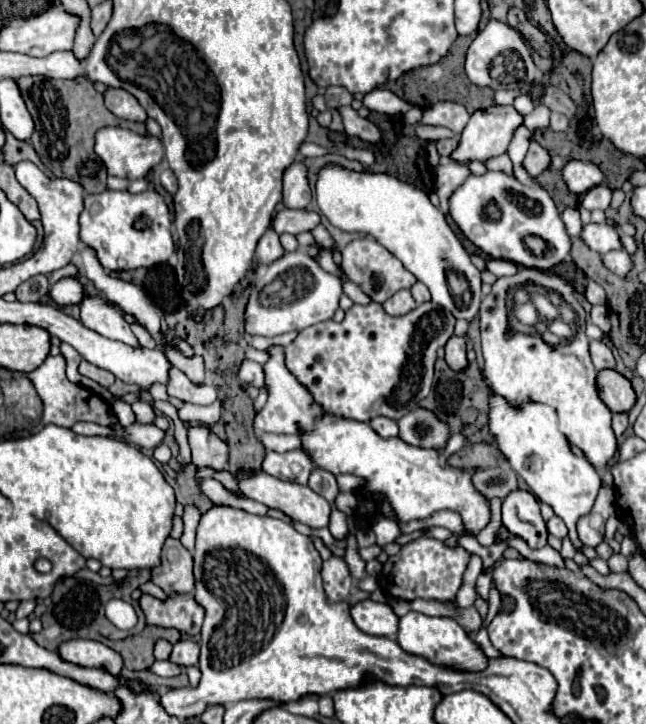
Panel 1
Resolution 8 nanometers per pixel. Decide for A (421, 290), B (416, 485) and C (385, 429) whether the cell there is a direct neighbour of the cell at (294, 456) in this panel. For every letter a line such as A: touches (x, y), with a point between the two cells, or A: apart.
A: apart
B: touches (309, 456)
C: apart

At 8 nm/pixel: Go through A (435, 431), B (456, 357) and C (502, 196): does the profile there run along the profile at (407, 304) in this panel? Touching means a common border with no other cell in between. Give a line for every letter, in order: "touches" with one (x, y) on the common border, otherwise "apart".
A: apart
B: apart
C: apart

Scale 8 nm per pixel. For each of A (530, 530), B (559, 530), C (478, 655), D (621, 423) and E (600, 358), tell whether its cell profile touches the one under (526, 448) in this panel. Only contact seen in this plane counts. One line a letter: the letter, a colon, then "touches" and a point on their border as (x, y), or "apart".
A: touches (535, 495)
B: touches (563, 522)
C: apart
D: apart
E: apart

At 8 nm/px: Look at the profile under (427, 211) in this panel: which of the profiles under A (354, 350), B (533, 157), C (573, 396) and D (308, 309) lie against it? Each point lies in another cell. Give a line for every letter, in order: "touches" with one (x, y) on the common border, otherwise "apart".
A: touches (444, 309)
B: apart
C: touches (480, 304)
D: apart

